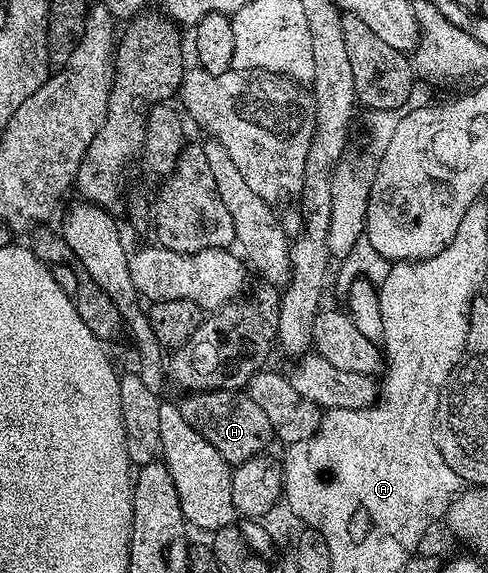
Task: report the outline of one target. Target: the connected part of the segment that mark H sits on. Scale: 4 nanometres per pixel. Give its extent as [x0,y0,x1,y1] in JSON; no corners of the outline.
[179,390,274,468]

